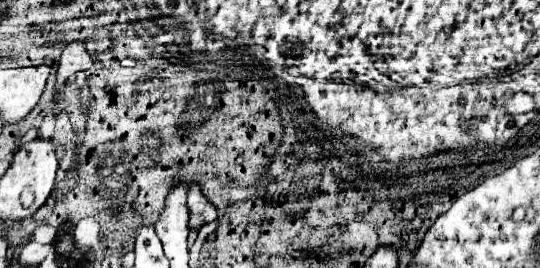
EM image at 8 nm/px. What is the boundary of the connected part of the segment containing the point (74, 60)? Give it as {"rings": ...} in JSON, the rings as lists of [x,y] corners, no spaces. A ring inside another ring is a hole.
{"rings":[[[78,42],[70,44],[60,56],[58,72],[56,72],[56,84],[62,86],[72,74],[76,74],[80,70],[88,70],[90,66],[92,66],[92,60],[90,60],[88,52],[84,50],[84,46]]]}

